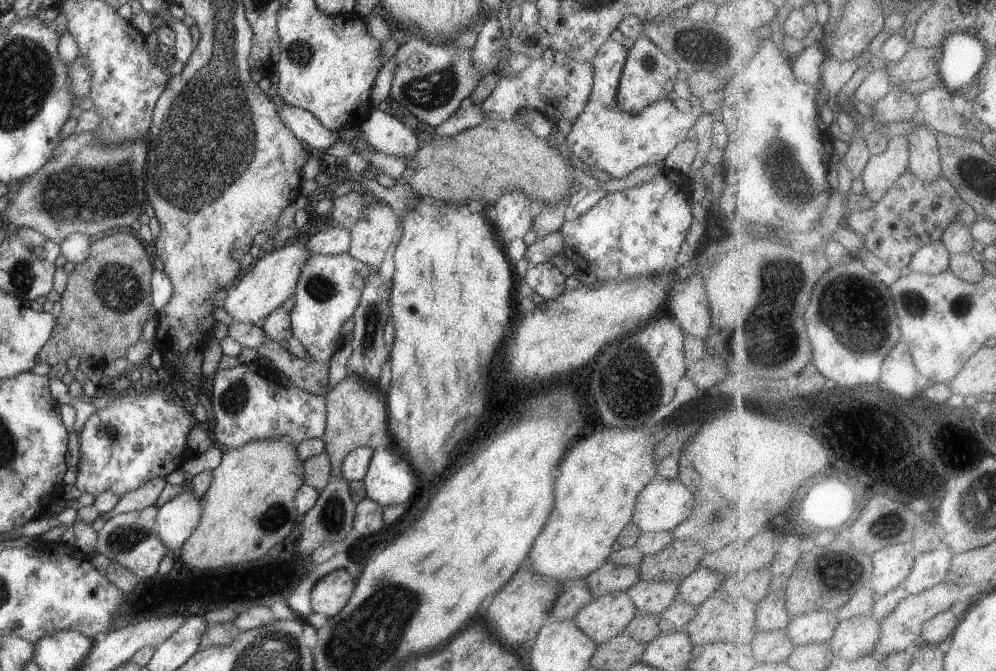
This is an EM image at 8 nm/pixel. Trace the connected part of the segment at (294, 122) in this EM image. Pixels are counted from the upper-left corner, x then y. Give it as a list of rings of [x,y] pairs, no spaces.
[[[284,103],[277,107],[280,120],[294,133],[300,142],[314,154],[324,154],[324,150],[339,140],[339,132],[328,130],[311,112]]]

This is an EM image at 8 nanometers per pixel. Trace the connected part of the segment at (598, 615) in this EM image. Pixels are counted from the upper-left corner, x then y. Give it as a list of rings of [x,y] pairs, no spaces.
[[[618,591],[594,598],[576,614],[574,622],[599,645],[625,633],[637,614],[627,591]]]

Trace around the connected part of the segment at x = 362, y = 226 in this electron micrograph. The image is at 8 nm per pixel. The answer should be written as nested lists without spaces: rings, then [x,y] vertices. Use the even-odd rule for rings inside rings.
[[[369,198],[364,216],[351,230],[351,245],[347,253],[369,267],[380,267],[395,248],[395,243],[400,235],[400,227],[400,220],[390,206],[374,198]]]

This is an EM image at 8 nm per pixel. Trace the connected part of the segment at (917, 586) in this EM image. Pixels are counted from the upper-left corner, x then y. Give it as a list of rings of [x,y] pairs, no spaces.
[[[938,550],[938,552],[928,552],[924,554],[916,568],[914,574],[908,580],[908,588],[912,594],[920,594],[928,588],[934,588],[936,584],[944,582],[950,574],[954,554],[950,550]]]

